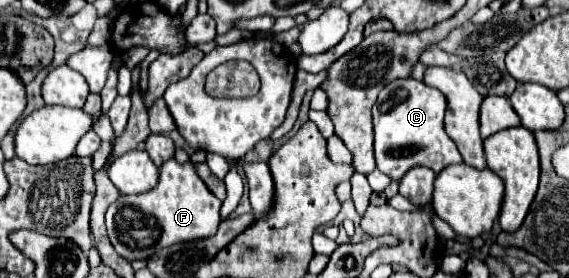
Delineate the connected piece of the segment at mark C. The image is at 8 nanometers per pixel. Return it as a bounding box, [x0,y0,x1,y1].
[372,77,462,181]

